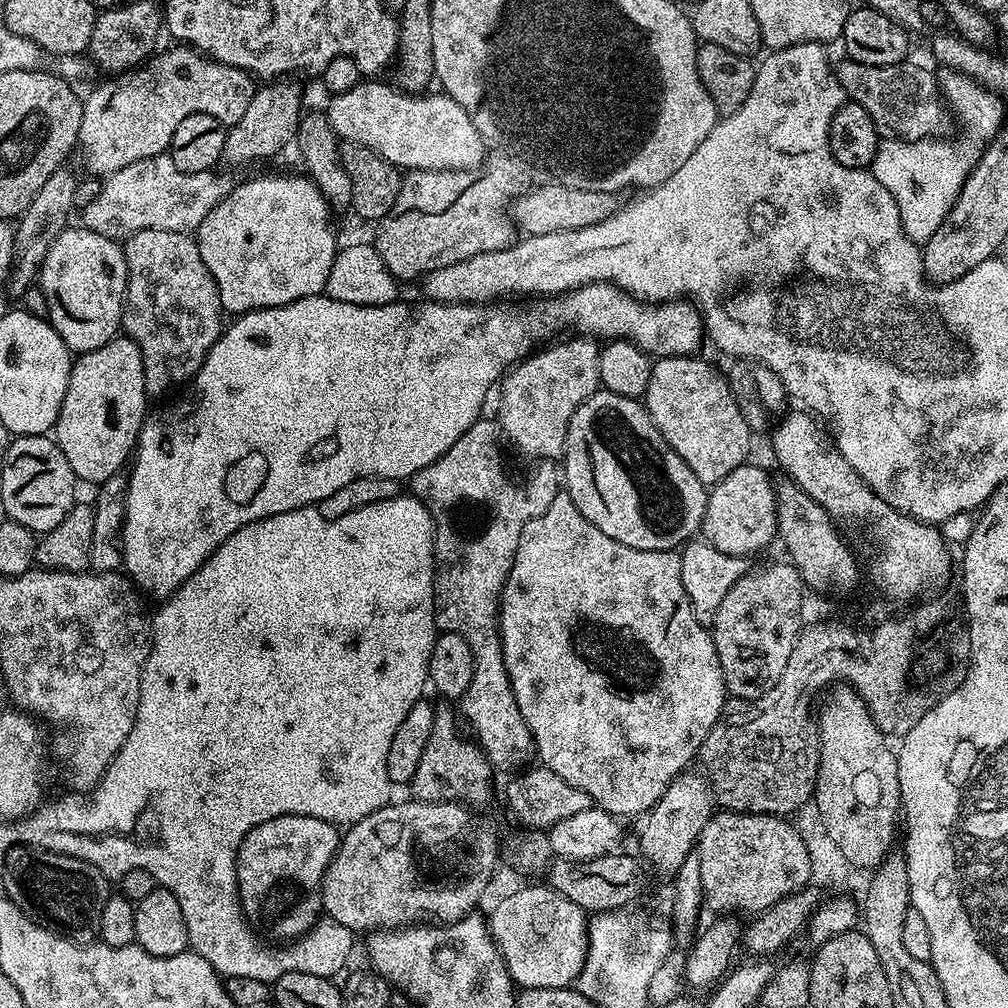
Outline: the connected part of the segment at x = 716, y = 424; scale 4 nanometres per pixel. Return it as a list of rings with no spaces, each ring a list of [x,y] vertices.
[[[662,356],[652,365],[650,386],[642,403],[654,426],[670,446],[694,470],[705,486],[722,482],[732,470],[749,459],[754,433],[732,393],[727,375],[704,360],[690,356]]]

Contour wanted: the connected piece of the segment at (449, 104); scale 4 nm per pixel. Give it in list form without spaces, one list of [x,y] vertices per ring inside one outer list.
[[[368,78],[354,90],[335,93],[329,99],[332,101],[326,115],[341,141],[366,146],[401,170],[467,172],[481,167],[485,142],[454,98],[411,94],[389,84],[383,84],[380,78]]]

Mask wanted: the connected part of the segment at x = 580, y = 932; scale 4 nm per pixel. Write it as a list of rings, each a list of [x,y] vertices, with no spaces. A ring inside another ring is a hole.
[[[520,888],[504,896],[490,915],[490,931],[500,947],[513,985],[525,988],[567,988],[588,960],[589,917],[570,898],[554,889]]]

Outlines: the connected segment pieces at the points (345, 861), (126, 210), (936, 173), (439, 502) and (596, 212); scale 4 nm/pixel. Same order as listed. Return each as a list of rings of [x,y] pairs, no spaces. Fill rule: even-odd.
[[[415,798],[409,799],[409,804],[396,804],[397,802],[389,802],[382,810],[378,810],[374,814],[370,814],[366,818],[362,818],[357,824],[351,825],[343,833],[340,846],[336,850],[336,856],[330,862],[330,866],[324,875],[322,882],[322,902],[324,903],[323,911],[326,913],[327,919],[342,922],[342,926],[351,928],[353,933],[372,932],[375,928],[384,928],[383,930],[399,930],[409,926],[419,925],[421,922],[439,922],[441,925],[447,926],[455,924],[463,916],[469,915],[473,911],[472,908],[484,896],[484,891],[488,888],[488,883],[492,880],[492,875],[496,872],[496,860],[501,859],[502,844],[496,841],[496,836],[475,816],[471,807],[463,804],[427,804],[424,800]]]
[[[161,154],[142,158],[138,162],[130,162],[130,166],[122,166],[122,170],[112,173],[101,183],[98,198],[90,202],[82,210],[83,227],[94,230],[98,234],[108,236],[117,242],[134,235],[138,230],[174,230],[175,232],[195,233],[196,228],[226,198],[231,194],[234,180],[223,176],[220,170],[209,170],[207,172],[183,172],[174,166],[171,155]]]
[[[948,70],[943,74],[945,76],[941,75],[938,80],[940,91],[951,115],[953,112],[964,123],[964,137],[956,145],[952,145],[948,140],[940,140],[941,138],[926,140],[881,139],[880,146],[876,150],[876,157],[872,159],[870,165],[872,176],[878,178],[878,182],[882,182],[882,186],[886,186],[886,190],[890,190],[890,198],[894,198],[894,202],[898,202],[898,214],[902,218],[904,233],[915,244],[921,246],[931,238],[934,230],[938,230],[938,226],[942,226],[946,214],[950,214],[968,175],[972,172],[972,167],[978,162],[985,146],[996,137],[996,133],[1005,123],[1004,108],[1006,108],[1006,104],[995,92],[983,88],[978,81],[972,80],[969,76],[963,76],[961,72]]]
[[[495,419],[476,420],[474,426],[470,426],[470,430],[466,430],[466,434],[462,434],[462,438],[458,438],[458,442],[450,446],[450,450],[446,450],[446,454],[410,477],[410,492],[423,503],[436,527],[434,610],[437,629],[440,632],[462,634],[462,638],[470,642],[470,650],[474,653],[474,678],[470,682],[470,690],[466,690],[466,694],[458,701],[458,708],[461,708],[459,711],[462,716],[464,711],[463,719],[472,723],[477,736],[475,739],[488,755],[493,769],[520,770],[529,763],[527,760],[531,756],[533,759],[537,755],[536,739],[532,736],[530,726],[526,726],[526,718],[522,718],[522,710],[518,710],[518,702],[514,698],[514,690],[506,670],[500,637],[500,595],[514,566],[514,554],[518,554],[518,542],[522,538],[526,522],[550,510],[550,502],[554,502],[554,498],[562,490],[562,472],[553,461],[541,460],[521,484],[515,484],[504,469],[504,452],[500,449],[500,440],[502,441],[502,433]]]
[[[542,186],[519,196],[511,201],[510,215],[513,224],[524,236],[550,234],[558,230],[582,230],[582,226],[606,222],[606,218],[619,212],[622,207],[621,197],[615,192],[574,190],[574,186]]]

